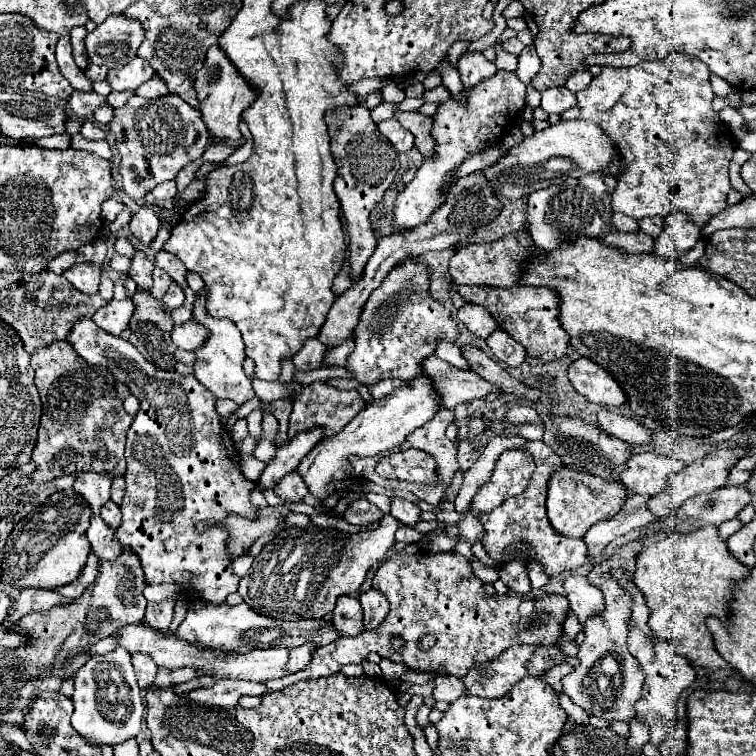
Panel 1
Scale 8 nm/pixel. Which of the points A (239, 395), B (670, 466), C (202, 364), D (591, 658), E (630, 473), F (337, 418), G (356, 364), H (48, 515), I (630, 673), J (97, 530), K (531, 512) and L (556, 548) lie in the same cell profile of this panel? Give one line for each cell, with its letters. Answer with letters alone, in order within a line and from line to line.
A C
B E
D I
F
G
H
J
K L

